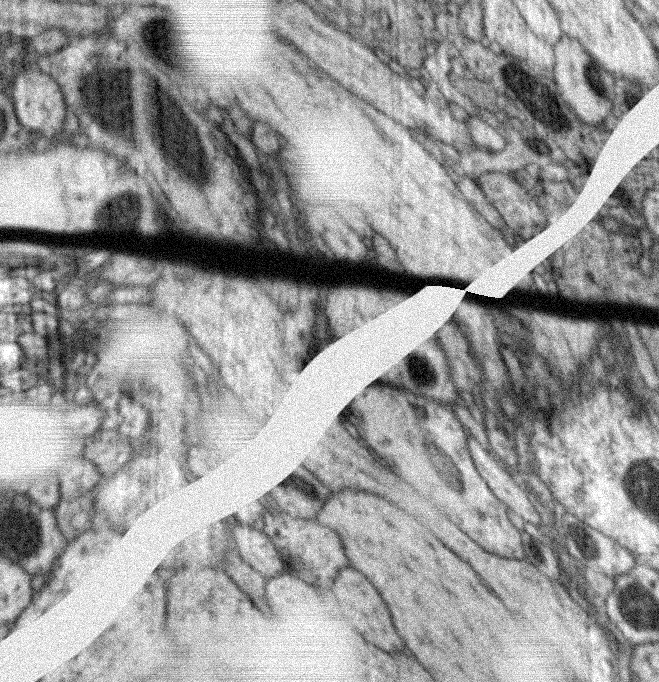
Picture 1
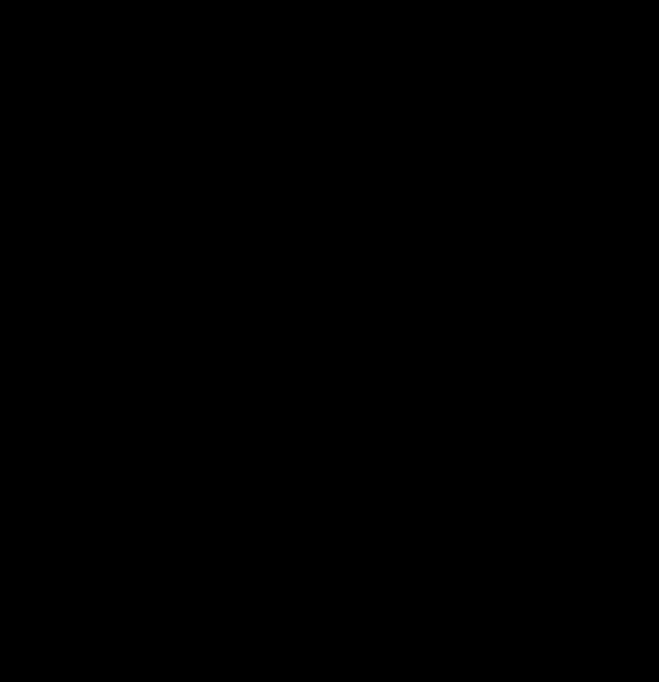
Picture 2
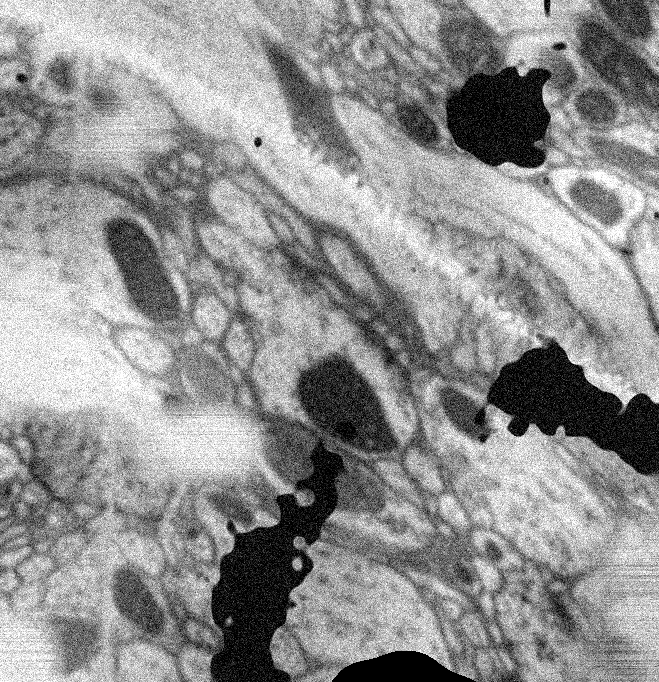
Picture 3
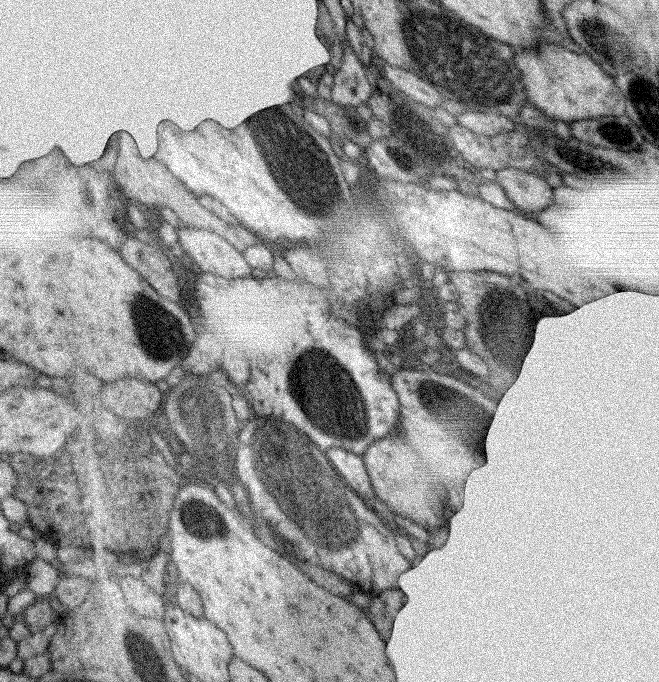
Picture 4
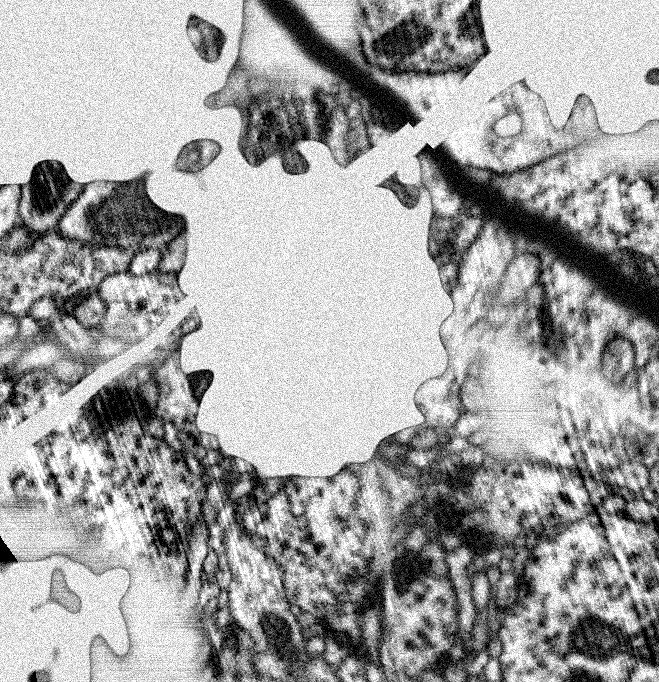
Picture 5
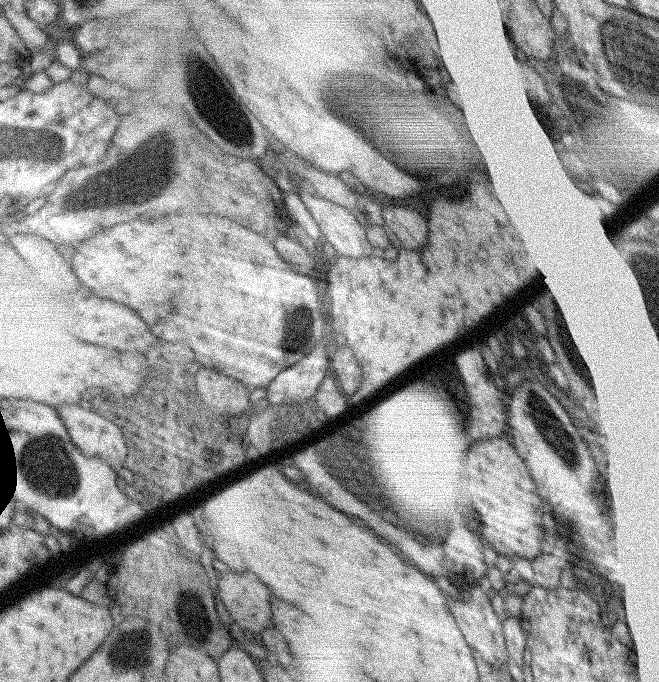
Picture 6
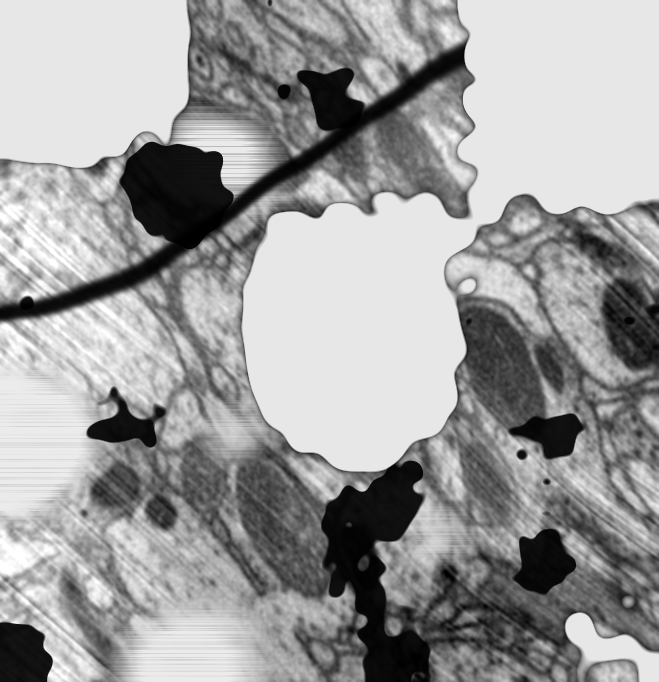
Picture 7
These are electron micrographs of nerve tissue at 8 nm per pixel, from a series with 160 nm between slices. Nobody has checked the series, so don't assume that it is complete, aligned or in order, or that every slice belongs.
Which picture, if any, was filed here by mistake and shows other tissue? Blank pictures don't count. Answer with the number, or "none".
5

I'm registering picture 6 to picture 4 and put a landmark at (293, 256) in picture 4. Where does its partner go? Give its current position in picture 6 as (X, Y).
(412, 241)

